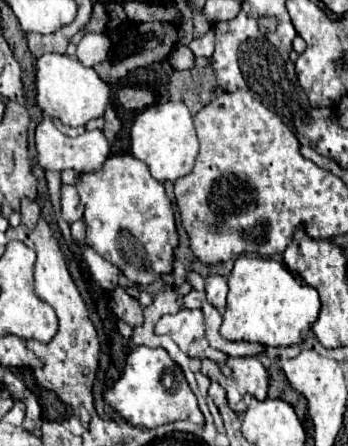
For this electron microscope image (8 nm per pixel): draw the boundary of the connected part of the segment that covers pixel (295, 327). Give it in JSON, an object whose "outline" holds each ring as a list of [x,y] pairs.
{"outline":[[[239,257],[229,273],[227,309],[221,335],[229,341],[249,341],[267,347],[289,347],[303,343],[319,315],[319,295],[313,287],[293,275],[283,263],[261,257]]]}

